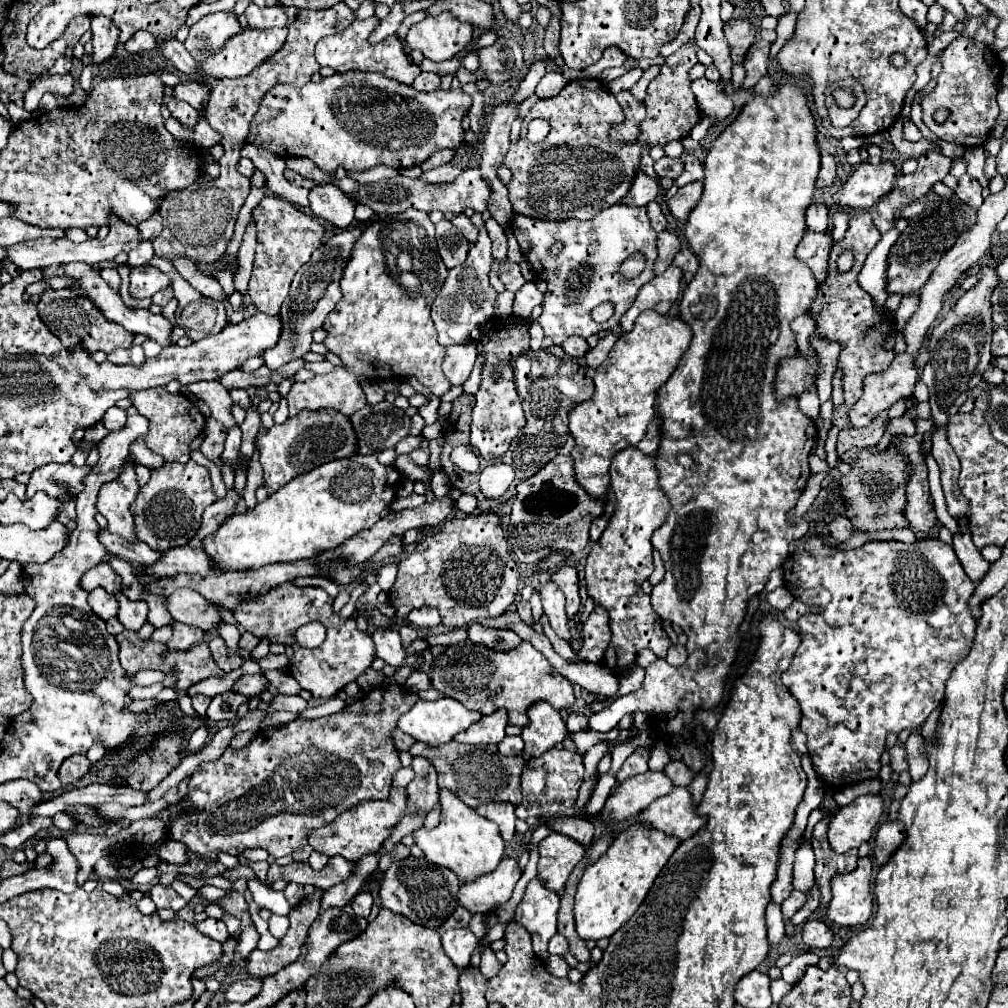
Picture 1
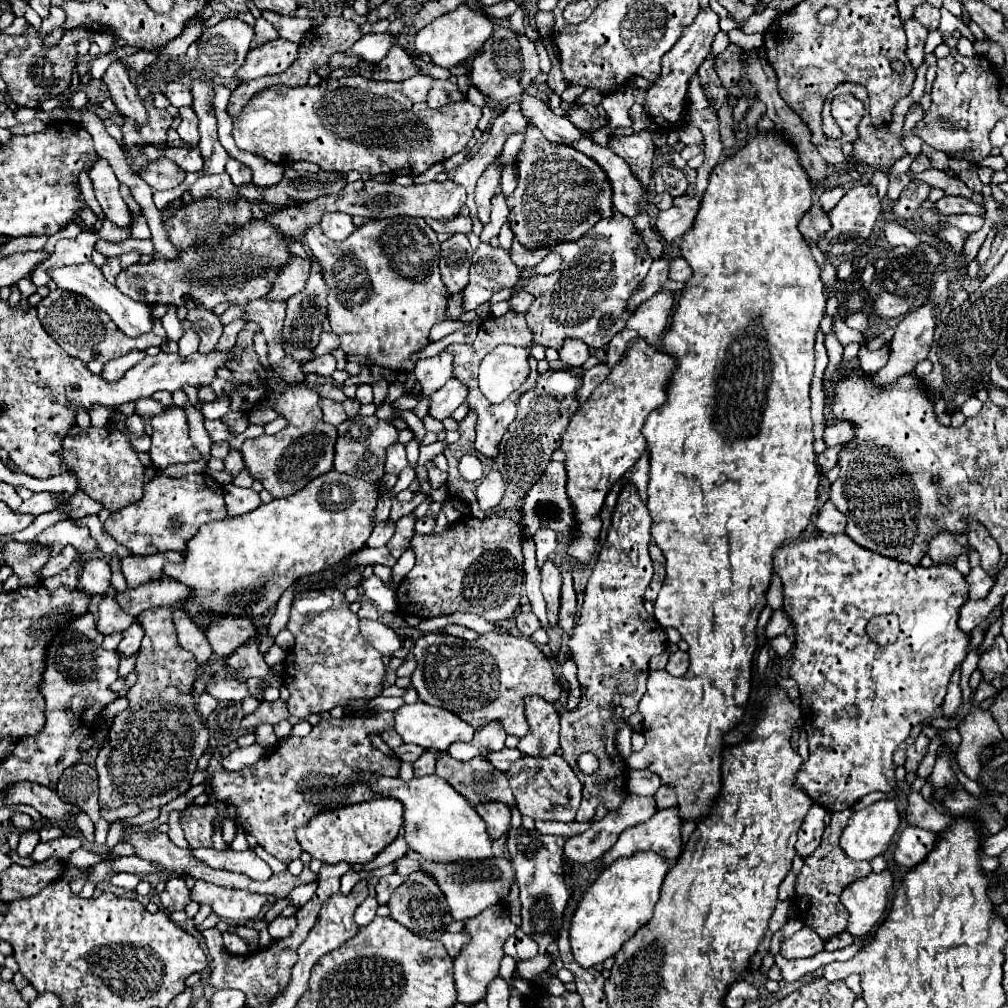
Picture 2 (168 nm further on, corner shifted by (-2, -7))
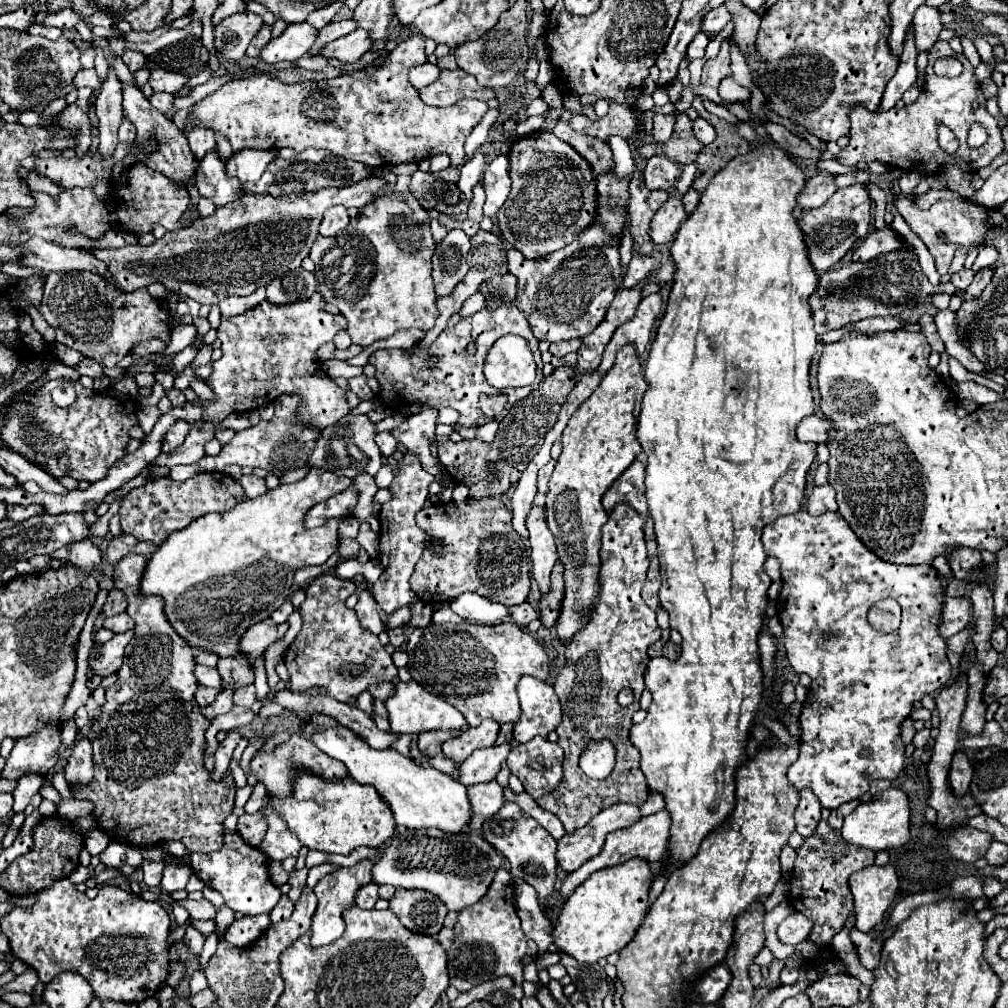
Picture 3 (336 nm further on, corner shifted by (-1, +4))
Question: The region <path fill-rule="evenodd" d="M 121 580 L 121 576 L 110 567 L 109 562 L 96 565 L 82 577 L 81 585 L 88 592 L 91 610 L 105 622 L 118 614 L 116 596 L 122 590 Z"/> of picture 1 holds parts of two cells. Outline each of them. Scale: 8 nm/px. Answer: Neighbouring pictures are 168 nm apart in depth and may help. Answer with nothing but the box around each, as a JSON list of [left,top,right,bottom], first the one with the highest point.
[[81,562,121,596],[88,587,119,622]]

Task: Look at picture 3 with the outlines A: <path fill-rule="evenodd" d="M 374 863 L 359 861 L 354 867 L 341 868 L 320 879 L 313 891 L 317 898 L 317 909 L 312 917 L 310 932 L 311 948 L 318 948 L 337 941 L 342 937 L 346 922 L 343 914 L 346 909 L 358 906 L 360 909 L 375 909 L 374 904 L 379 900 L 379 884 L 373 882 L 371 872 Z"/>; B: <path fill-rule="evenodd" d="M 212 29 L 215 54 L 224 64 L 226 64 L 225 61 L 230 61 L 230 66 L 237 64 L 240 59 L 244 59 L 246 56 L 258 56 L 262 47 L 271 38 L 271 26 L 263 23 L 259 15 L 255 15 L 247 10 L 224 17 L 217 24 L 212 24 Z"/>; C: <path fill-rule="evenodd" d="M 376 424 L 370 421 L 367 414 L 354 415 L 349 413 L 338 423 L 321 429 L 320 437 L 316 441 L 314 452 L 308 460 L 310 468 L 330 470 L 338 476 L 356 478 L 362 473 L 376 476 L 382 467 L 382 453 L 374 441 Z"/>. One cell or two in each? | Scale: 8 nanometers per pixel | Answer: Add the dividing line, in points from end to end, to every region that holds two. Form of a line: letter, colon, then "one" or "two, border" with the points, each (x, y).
A: two, border (372, 882), (368, 882), (357, 891), (354, 898), (355, 905)
B: two, border (263, 23), (247, 44), (245, 53), (247, 55)
C: one

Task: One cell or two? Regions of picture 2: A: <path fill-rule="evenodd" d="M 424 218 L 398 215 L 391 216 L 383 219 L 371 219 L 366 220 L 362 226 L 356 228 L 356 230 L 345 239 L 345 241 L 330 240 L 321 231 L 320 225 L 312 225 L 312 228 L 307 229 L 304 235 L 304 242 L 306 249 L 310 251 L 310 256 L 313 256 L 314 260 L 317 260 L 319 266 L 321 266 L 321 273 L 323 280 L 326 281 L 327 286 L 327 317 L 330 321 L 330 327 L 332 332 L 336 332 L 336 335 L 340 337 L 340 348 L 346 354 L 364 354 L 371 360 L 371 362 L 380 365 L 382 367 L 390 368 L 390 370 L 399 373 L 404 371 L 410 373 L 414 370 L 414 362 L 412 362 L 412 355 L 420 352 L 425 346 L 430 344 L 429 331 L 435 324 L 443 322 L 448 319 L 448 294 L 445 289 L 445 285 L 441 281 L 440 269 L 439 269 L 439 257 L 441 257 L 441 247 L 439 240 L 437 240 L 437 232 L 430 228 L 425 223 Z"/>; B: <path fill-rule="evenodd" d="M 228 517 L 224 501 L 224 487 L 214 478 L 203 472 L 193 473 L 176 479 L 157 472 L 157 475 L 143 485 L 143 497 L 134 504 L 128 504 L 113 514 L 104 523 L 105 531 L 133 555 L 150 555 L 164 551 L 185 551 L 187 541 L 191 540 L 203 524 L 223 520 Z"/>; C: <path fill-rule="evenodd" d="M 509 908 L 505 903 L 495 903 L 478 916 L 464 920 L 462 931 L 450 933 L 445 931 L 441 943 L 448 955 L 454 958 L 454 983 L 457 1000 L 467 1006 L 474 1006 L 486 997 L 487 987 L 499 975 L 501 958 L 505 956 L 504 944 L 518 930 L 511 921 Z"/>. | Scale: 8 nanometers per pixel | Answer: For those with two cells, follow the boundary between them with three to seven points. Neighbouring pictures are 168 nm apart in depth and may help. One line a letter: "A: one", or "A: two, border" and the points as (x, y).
A: one
B: one
C: two, border (461, 931), (468, 938), (454, 959)

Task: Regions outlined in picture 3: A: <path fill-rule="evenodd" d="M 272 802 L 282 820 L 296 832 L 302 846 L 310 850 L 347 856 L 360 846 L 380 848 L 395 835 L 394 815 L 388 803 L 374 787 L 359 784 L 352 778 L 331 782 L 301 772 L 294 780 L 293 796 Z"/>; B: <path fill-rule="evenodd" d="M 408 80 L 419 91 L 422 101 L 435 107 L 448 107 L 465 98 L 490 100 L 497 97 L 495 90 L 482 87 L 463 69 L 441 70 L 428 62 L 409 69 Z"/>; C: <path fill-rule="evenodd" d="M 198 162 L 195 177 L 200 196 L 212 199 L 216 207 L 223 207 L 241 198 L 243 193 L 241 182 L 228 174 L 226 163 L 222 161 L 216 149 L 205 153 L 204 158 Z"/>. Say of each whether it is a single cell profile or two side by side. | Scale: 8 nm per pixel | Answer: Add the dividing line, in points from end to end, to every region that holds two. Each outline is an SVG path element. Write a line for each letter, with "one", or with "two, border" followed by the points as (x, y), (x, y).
A: one
B: two, border (441, 70), (437, 79), (427, 84), (419, 92)
C: one

